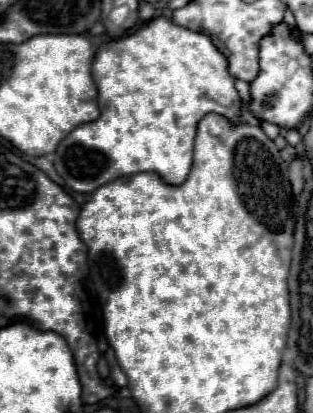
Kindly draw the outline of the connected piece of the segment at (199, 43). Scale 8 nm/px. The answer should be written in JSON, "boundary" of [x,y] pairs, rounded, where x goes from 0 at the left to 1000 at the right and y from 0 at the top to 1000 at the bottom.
{"boundary":[[[495,41],[406,85],[329,104],[304,133],[297,191],[316,215],[316,288],[240,308],[240,317],[188,346],[188,370],[176,366],[169,375],[176,414],[208,448],[246,467],[291,467],[374,429],[450,414],[508,419],[514,433],[546,448],[585,443],[610,409],[629,293],[674,269],[751,288],[770,259],[764,225],[744,206],[751,191],[725,172],[725,143],[687,123],[674,94],[649,80],[597,75],[534,41]]]}

